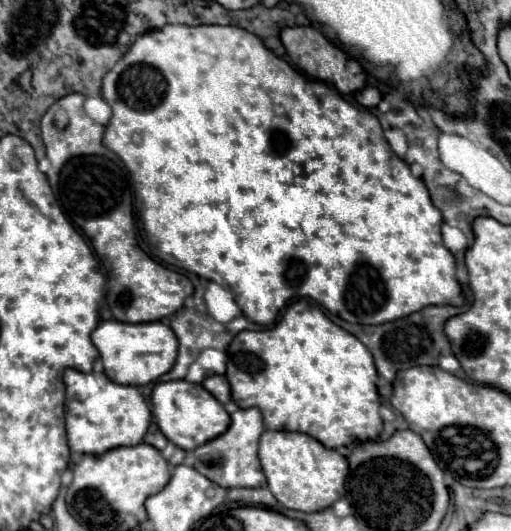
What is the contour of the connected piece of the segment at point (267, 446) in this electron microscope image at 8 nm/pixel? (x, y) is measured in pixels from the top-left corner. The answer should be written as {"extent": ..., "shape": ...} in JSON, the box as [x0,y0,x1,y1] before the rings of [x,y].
{"extent":[258,429,348,513],"shape":[[[266,429],[260,437],[260,453],[258,455],[260,455],[262,469],[266,469],[268,487],[272,487],[274,497],[288,509],[296,509],[296,511],[304,511],[304,513],[322,511],[322,509],[330,507],[334,501],[338,501],[340,497],[344,497],[344,493],[346,493],[346,485],[344,485],[346,473],[348,473],[346,457],[342,457],[334,449],[324,447],[316,439],[312,439],[310,435],[292,433],[292,431],[268,431]]]}

